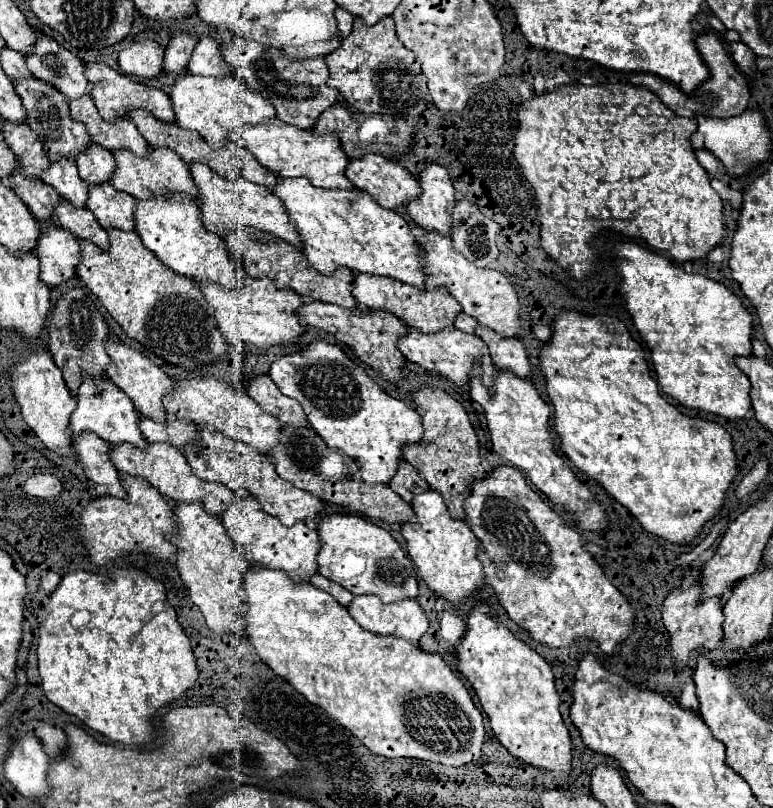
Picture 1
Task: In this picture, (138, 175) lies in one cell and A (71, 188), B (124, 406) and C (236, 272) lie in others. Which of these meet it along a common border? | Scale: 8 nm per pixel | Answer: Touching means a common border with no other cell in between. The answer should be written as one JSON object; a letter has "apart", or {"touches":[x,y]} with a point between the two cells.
{"A":"apart","B":"apart","C":{"touches":[182,193]}}

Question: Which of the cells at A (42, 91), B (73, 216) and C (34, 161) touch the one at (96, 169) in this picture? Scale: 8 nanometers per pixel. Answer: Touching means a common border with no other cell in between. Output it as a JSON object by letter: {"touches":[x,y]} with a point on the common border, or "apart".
{"A":{"touches":[83,151]},"B":"apart","C":"apart"}

